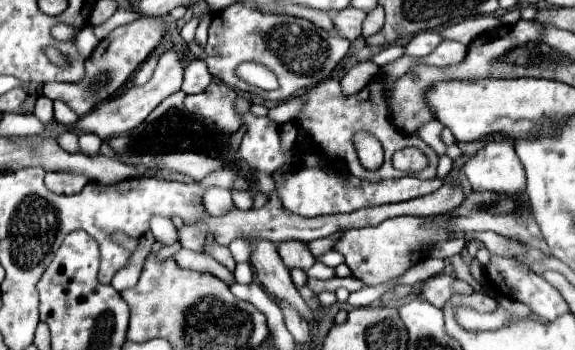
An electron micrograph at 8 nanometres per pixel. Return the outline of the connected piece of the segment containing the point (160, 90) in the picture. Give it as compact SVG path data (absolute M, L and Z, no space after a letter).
M169 49L169 51L165 51L165 53L161 55L153 77L151 77L145 85L141 85L141 87L129 87L125 93L115 95L113 99L107 99L107 101L99 103L93 111L89 111L87 115L79 117L77 123L73 123L73 125L63 125L63 123L57 123L55 119L51 119L49 123L45 123L45 131L39 133L37 137L39 137L39 139L55 139L57 135L67 133L67 131L79 131L79 133L87 131L87 133L95 133L95 135L99 135L99 137L103 139L103 137L127 133L127 131L135 129L137 125L141 125L141 121L145 121L145 117L147 117L163 99L167 99L171 93L175 93L175 91L181 89L183 69L185 69L185 65L183 65L183 61L181 61L181 51Z

